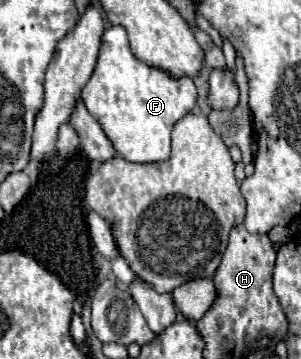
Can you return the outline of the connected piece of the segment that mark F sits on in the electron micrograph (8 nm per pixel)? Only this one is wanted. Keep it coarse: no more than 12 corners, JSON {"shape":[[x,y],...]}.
{"shape":[[123,26],[101,36],[81,90],[129,162],[163,162],[197,102],[189,76],[137,60]]}

